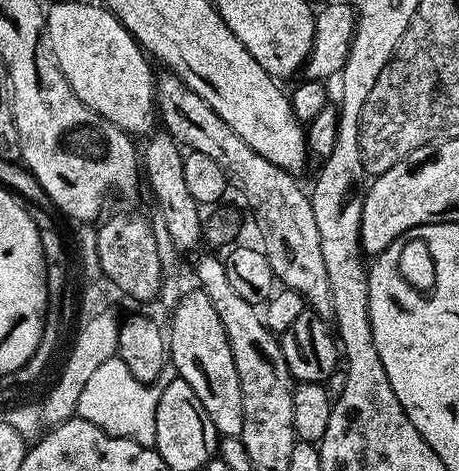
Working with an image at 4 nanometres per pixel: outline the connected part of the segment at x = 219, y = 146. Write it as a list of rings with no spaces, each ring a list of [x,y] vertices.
[[[162,71],[157,74],[154,82],[154,99],[157,116],[161,124],[162,121],[166,124],[163,125],[165,132],[170,133],[179,146],[203,152],[214,159],[226,174],[227,182],[233,188],[235,185],[246,196],[246,201],[250,204],[250,213],[254,216],[254,225],[262,236],[261,251],[268,259],[275,278],[285,288],[299,293],[313,312],[319,313],[325,321],[333,322],[332,287],[328,283],[328,267],[324,267],[324,254],[320,251],[320,231],[316,227],[316,215],[312,215],[309,192],[298,186],[299,178],[286,169],[276,167],[276,163],[264,159],[264,155],[252,151],[252,147],[248,147],[248,143],[244,143],[244,139],[240,139],[240,135],[236,135],[236,131],[232,131],[232,127],[228,127],[228,123],[224,123],[224,119],[220,119],[220,115],[216,115],[216,111],[212,111],[212,107],[208,107],[208,103],[204,103],[200,95],[196,95],[196,91],[192,91],[192,87],[185,85],[174,73]]]

